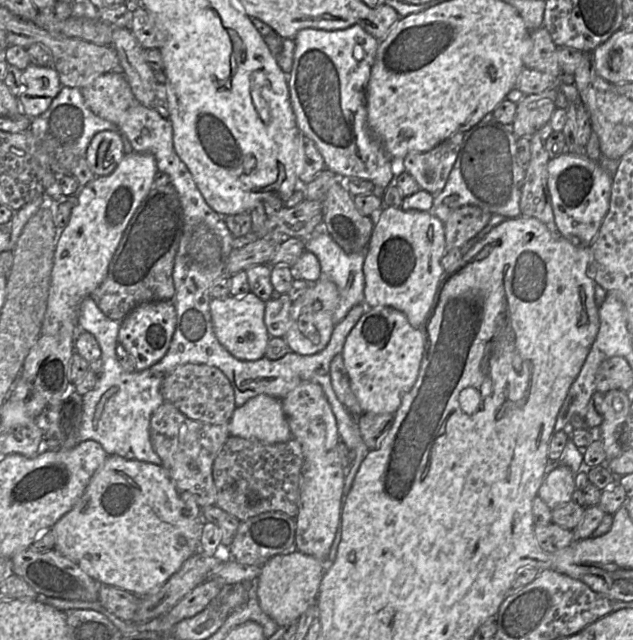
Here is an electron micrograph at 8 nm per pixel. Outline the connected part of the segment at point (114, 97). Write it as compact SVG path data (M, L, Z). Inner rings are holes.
M108 72L81 88L86 106L98 117L120 123L123 114L135 99L131 87L122 72Z

